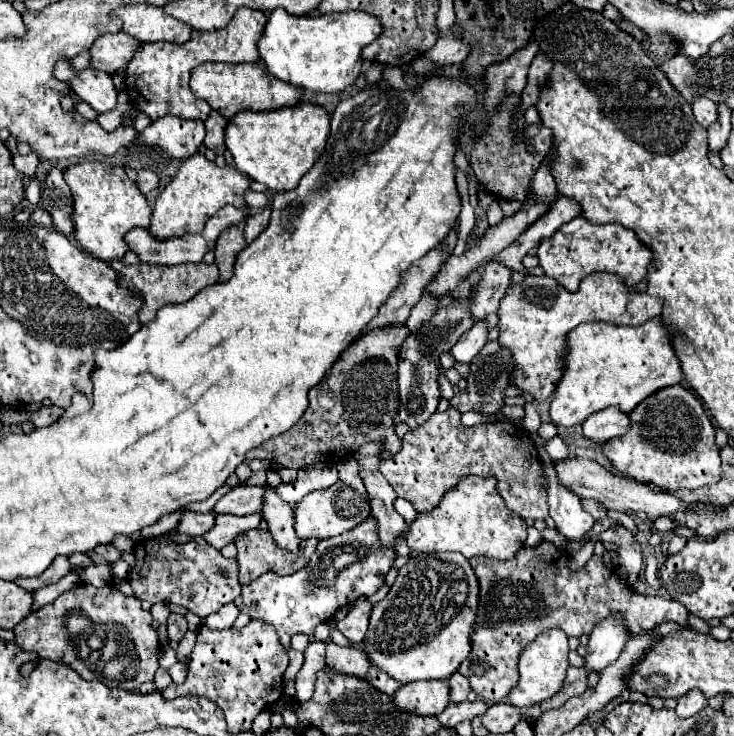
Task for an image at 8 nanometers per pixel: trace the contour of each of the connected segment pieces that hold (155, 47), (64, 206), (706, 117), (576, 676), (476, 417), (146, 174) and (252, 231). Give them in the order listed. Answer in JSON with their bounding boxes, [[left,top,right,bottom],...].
[[126,8,266,122],[42,168,73,234],[692,96,716,128],[540,668,588,712],[461,411,487,427],[136,170,160,194],[244,208,270,242]]

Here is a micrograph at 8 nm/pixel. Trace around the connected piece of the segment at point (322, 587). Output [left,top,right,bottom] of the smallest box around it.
[240,516,394,648]

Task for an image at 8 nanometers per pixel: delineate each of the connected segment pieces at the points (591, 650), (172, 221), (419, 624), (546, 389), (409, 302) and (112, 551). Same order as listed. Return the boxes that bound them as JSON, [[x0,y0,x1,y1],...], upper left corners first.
[[584,616,628,672],[150,154,250,240],[364,554,478,684],[498,272,662,402],[362,250,446,334],[94,544,122,564]]

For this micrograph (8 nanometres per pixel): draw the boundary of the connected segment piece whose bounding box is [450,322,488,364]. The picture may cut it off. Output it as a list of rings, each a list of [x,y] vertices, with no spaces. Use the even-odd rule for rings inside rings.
[[[476,322],[470,332],[466,332],[456,344],[454,348],[450,350],[452,358],[456,362],[472,362],[474,356],[482,350],[482,346],[486,344],[486,336],[488,336],[488,328],[486,328],[486,322]]]

